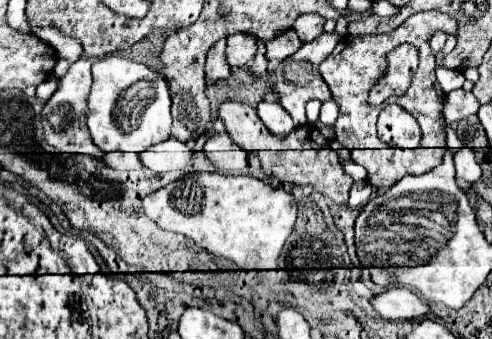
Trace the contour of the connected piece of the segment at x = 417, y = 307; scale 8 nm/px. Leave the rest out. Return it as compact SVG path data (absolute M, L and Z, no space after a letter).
M392 287L384 293L370 297L370 305L378 311L378 315L386 321L406 321L416 319L420 315L430 313L428 305L422 303L410 289L406 287Z

